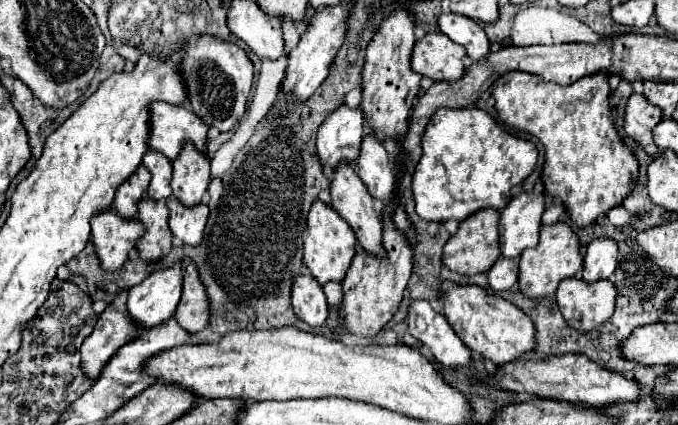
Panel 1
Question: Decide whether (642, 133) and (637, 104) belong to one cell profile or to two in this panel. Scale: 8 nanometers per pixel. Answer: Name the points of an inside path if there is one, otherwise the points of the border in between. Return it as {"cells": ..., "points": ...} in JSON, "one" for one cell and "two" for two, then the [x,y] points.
{"cells":"one","points":[[632,122]]}

